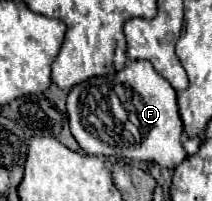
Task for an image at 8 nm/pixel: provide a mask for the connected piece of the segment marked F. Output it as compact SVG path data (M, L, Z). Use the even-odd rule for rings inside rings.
M131 60L123 70L89 78L77 84L67 96L67 114L71 134L87 154L95 156L119 156L143 162L157 162L165 168L175 168L185 160L185 150L181 146L183 124L177 108L177 92L169 82L155 72L149 60ZM111 90L121 102L125 116L111 118Z

